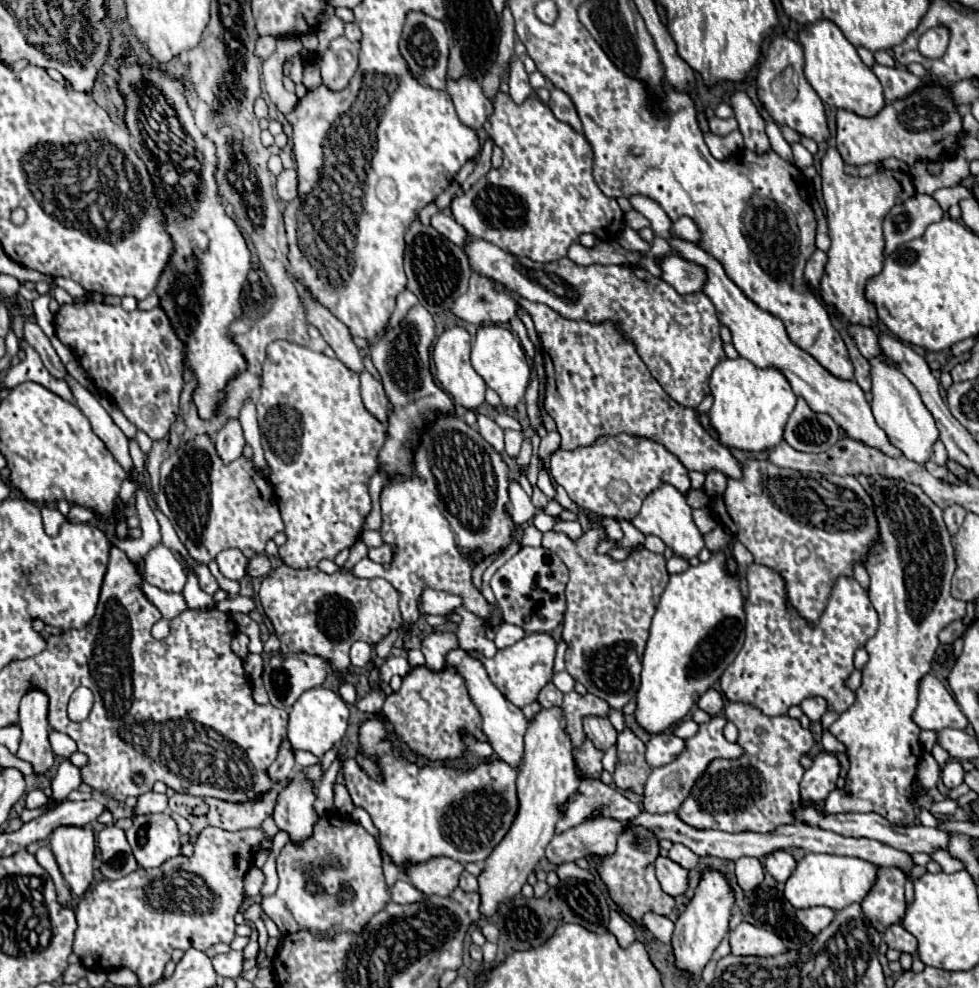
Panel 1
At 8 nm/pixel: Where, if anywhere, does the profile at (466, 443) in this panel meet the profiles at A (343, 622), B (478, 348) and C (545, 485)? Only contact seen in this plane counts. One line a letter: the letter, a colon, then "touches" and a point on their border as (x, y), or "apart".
A: touches (398, 598)
B: apart
C: apart

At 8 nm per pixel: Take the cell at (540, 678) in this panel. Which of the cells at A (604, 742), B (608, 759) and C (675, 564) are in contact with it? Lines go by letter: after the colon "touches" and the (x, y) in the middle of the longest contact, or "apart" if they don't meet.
A: apart
B: apart
C: apart

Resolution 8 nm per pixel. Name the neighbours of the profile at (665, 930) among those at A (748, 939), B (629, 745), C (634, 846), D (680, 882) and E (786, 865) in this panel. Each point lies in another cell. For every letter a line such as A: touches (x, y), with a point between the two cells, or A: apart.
A: apart
B: apart
C: touches (652, 911)
D: apart
E: apart

